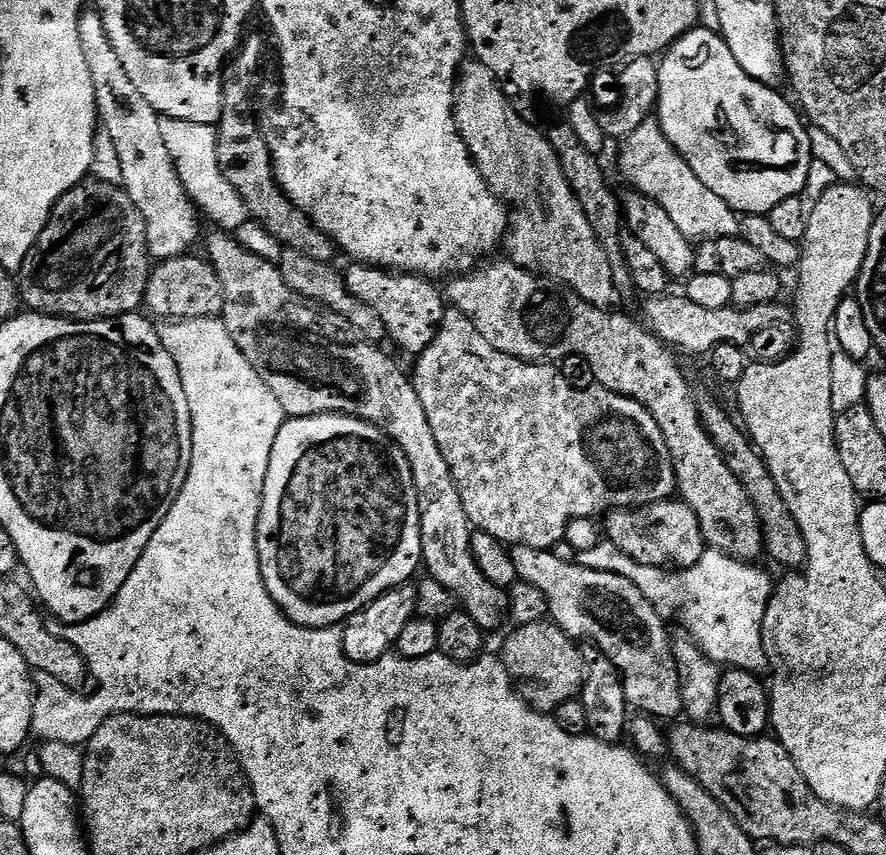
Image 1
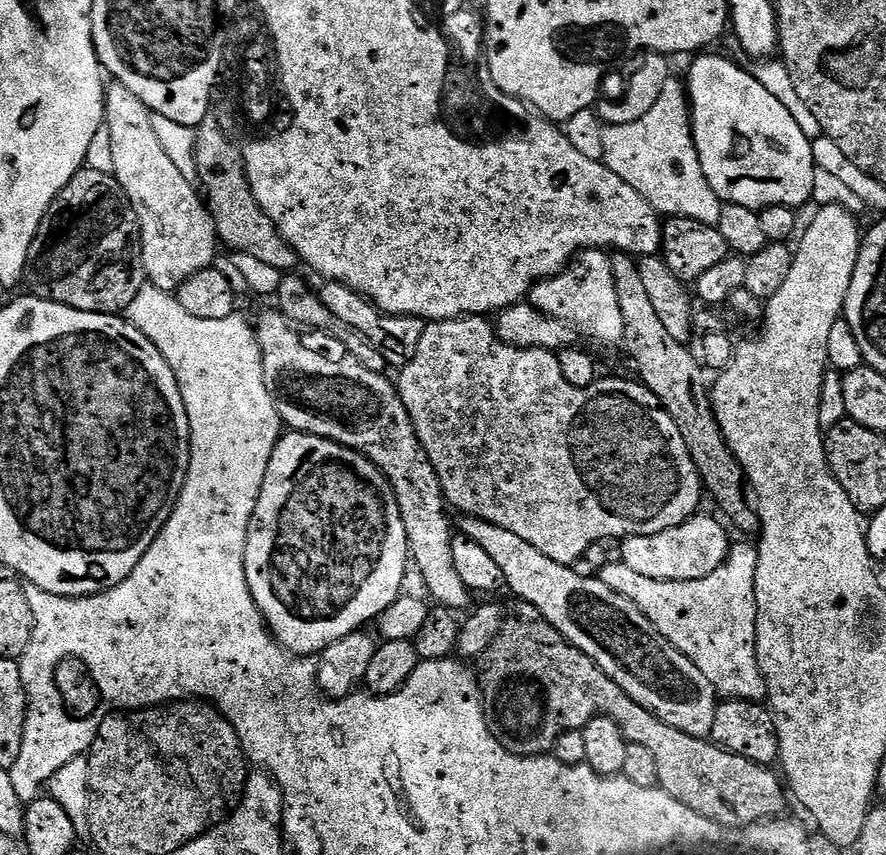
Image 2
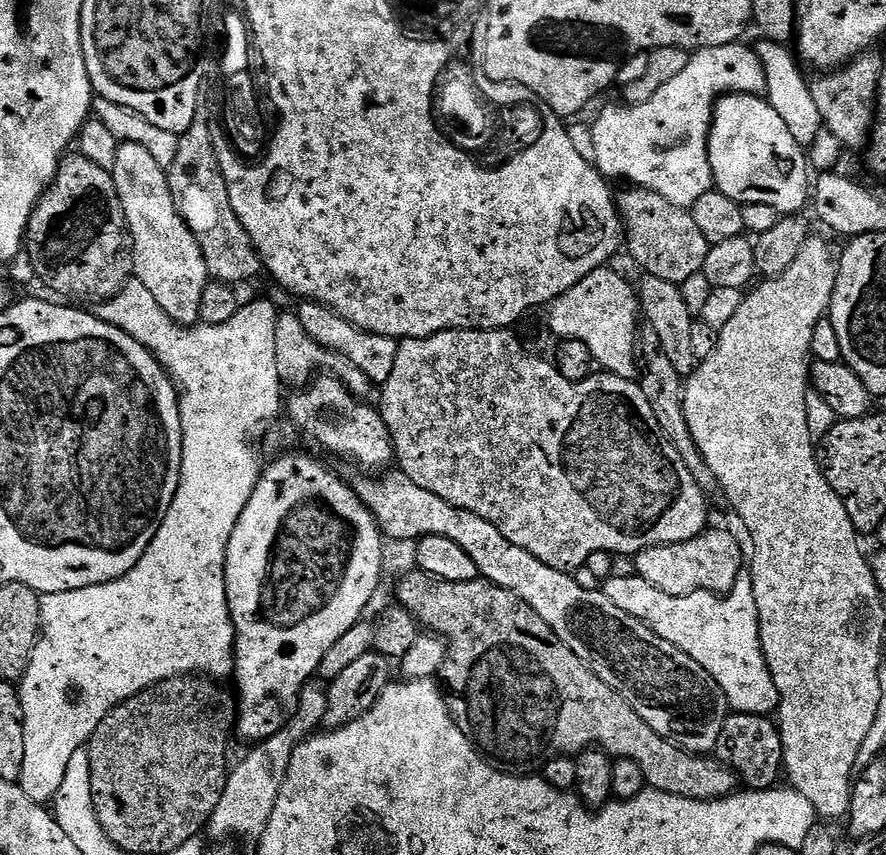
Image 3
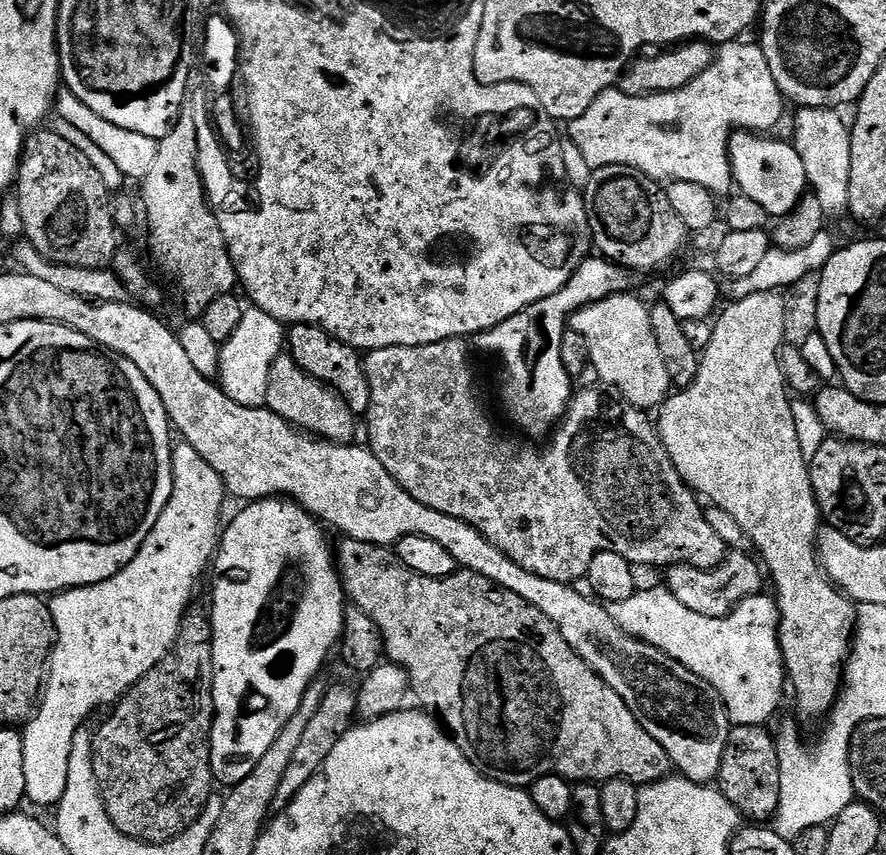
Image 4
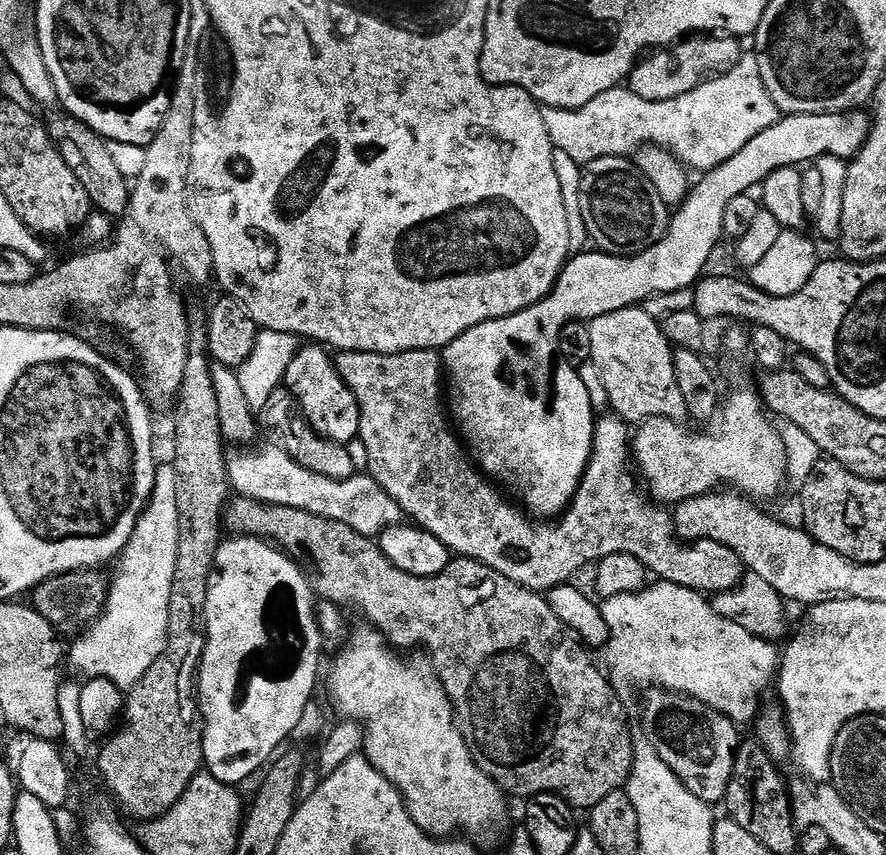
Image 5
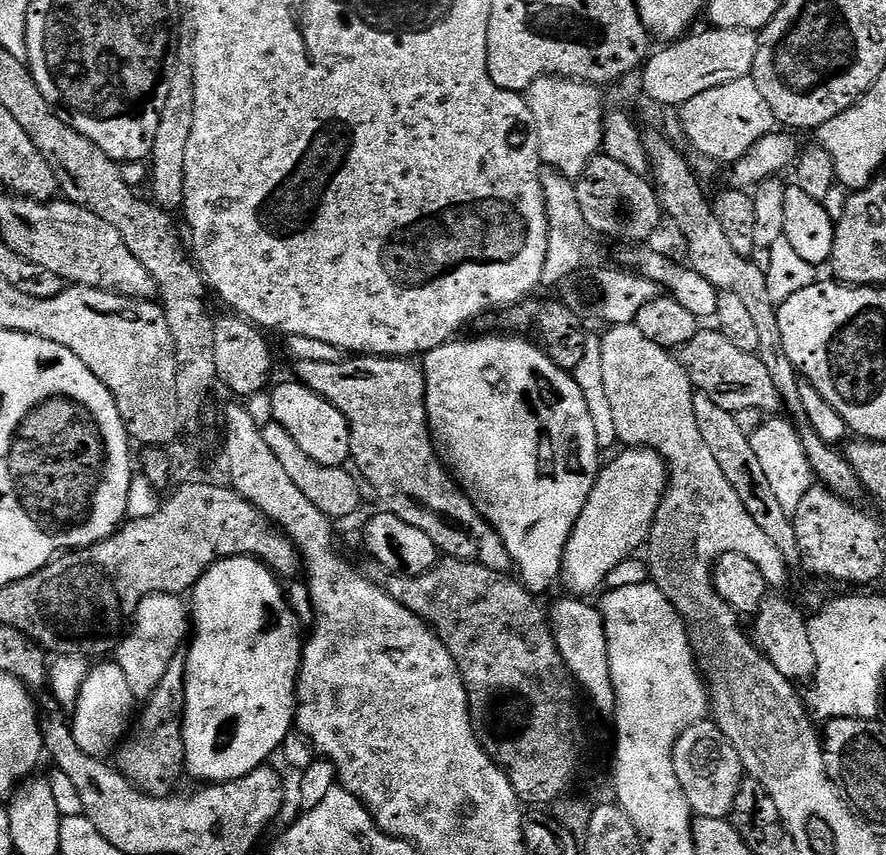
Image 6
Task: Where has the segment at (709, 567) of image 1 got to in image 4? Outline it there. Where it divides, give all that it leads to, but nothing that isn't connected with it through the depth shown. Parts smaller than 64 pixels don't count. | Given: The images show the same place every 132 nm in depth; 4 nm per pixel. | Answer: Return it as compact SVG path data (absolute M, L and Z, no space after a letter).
M667 587L639 589L623 602L605 605L607 613L614 618L620 629L632 637L646 641L650 646L660 648L678 662L682 662L692 673L698 674L708 684L714 686L723 698L728 710L729 723L738 725L767 725L772 714L779 708L783 692L786 692L786 673L780 642L780 608L775 599L767 594L751 596L733 607L728 616L712 619L695 614L683 606Z

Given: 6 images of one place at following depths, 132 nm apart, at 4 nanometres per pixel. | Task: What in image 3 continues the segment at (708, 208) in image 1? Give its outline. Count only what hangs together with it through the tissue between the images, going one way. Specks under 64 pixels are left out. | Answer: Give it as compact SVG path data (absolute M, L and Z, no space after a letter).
M737 42L697 48L689 55L685 69L671 82L666 82L650 102L604 108L597 114L596 121L591 121L596 169L605 178L628 180L624 182L654 190L654 194L662 194L666 202L691 209L702 194L714 188L708 135L717 99L734 92L763 97L766 90L766 74L755 47L747 48L744 42Z

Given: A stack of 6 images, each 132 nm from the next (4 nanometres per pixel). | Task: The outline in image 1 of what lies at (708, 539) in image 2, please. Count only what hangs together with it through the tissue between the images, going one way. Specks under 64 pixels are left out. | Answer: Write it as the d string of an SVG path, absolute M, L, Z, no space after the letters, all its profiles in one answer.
M679 498L660 500L643 508L617 508L607 513L607 520L606 540L634 562L646 566L675 566L680 570L692 568L706 550L698 514L694 514L694 510L690 510L690 506Z

